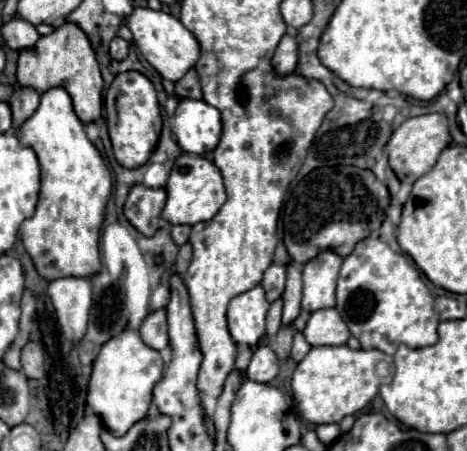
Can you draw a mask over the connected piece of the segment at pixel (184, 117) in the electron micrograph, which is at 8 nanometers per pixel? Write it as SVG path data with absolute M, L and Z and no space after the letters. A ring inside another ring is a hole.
M183 98L175 110L173 132L183 152L213 152L221 138L221 114L205 100Z

